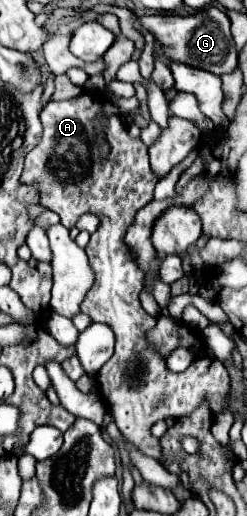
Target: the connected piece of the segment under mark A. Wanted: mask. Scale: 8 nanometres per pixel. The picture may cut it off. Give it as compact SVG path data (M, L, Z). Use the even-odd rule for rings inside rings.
M91 93L79 95L69 101L49 101L41 113L39 113L41 125L43 125L43 137L39 145L27 153L25 157L25 169L21 175L21 181L27 185L37 185L39 189L39 203L45 209L55 211L60 217L63 226L71 229L75 226L79 217L85 213L95 213L99 217L99 229L91 235L89 245L85 247L85 253L89 257L89 265L95 273L95 283L87 291L87 297L83 299L81 311L91 317L91 321L105 323L113 329L115 333L115 355L103 365L103 369L97 373L97 383L101 397L105 403L111 407L111 415L123 433L123 437L131 439L145 455L151 455L159 459L161 455L161 445L159 439L151 437L149 427L155 421L165 420L165 417L185 417L193 409L199 407L199 403L207 397L209 407L213 413L219 413L223 405L223 397L229 393L229 373L225 365L217 359L197 359L197 367L187 367L183 373L171 373L165 365L163 357L157 357L149 351L147 343L141 341L145 339L145 331L155 325L155 317L151 317L139 301L139 293L143 289L143 271L139 271L135 257L131 251L127 251L127 245L123 241L127 227L133 223L135 211L145 207L153 199L153 187L157 185L159 177L155 177L155 171L149 165L149 155L147 155L147 145L141 139L133 139L121 119L121 115L105 115L103 111L103 99ZM97 119L103 119L103 137L109 145L109 153L101 155L99 149L99 135L97 135Z

